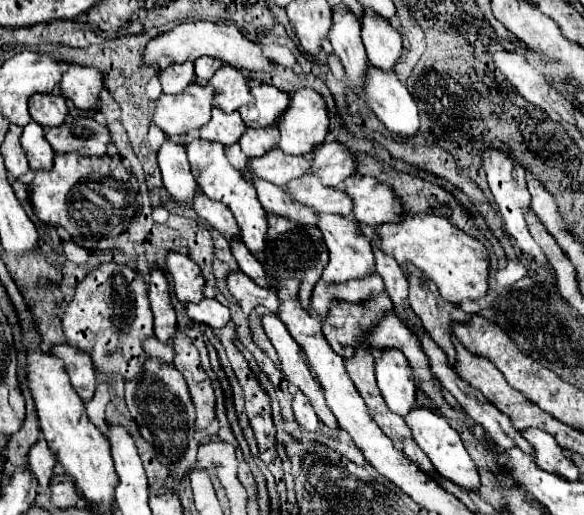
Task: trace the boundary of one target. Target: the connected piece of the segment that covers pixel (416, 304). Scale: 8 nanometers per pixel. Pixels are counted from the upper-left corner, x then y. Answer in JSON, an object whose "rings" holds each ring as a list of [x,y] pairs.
{"rings":[[[414,275],[414,279],[408,279],[410,283],[410,295],[408,303],[412,311],[420,317],[422,325],[426,327],[432,341],[448,355],[448,363],[452,369],[456,369],[456,349],[452,343],[452,323],[468,323],[472,315],[464,313],[456,305],[444,301],[438,295],[438,289],[428,279],[422,279],[422,275]]]}

